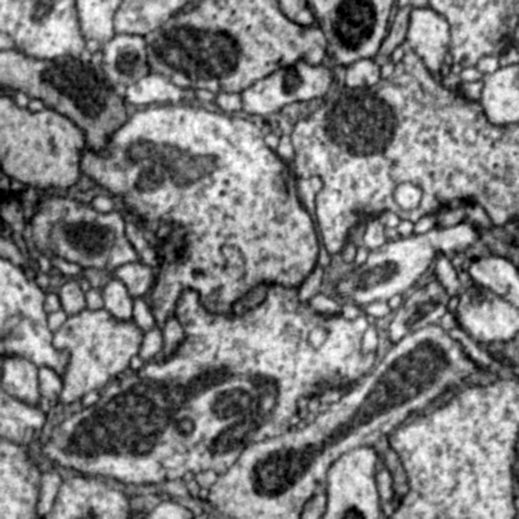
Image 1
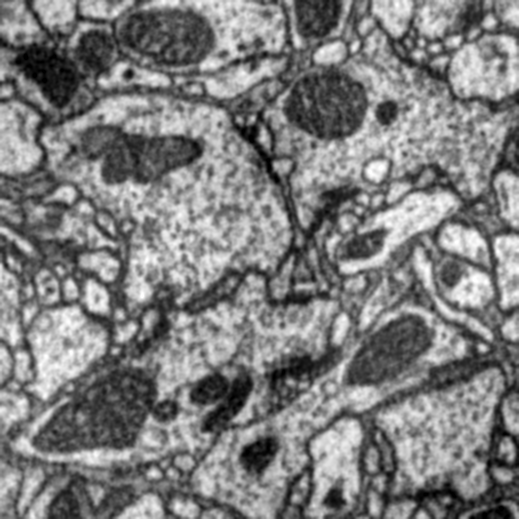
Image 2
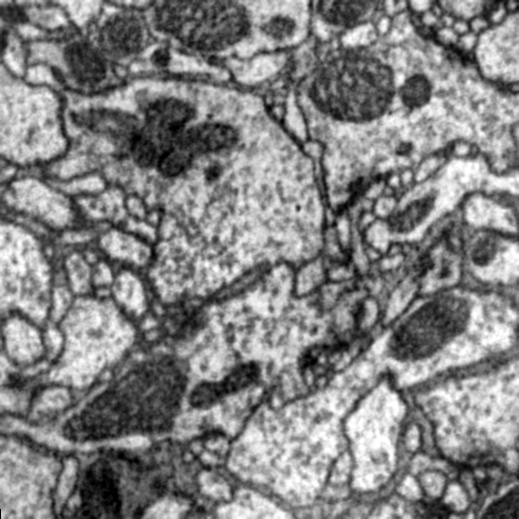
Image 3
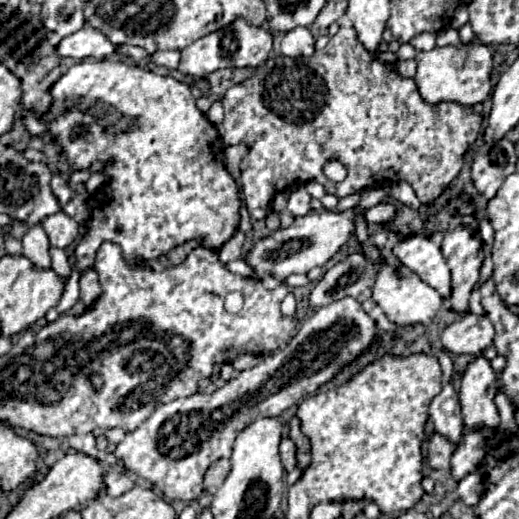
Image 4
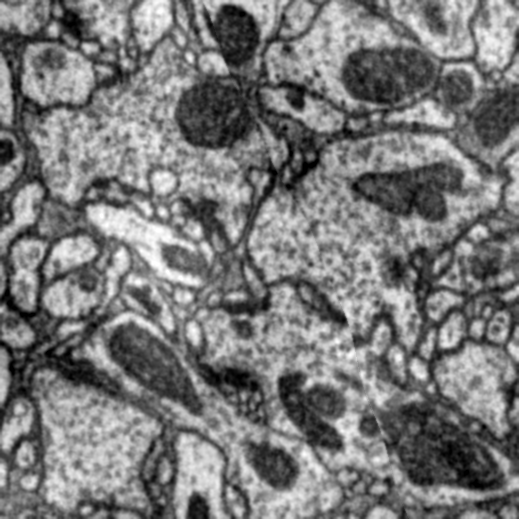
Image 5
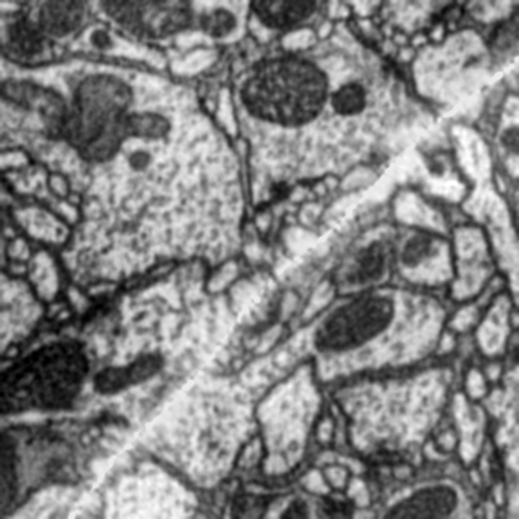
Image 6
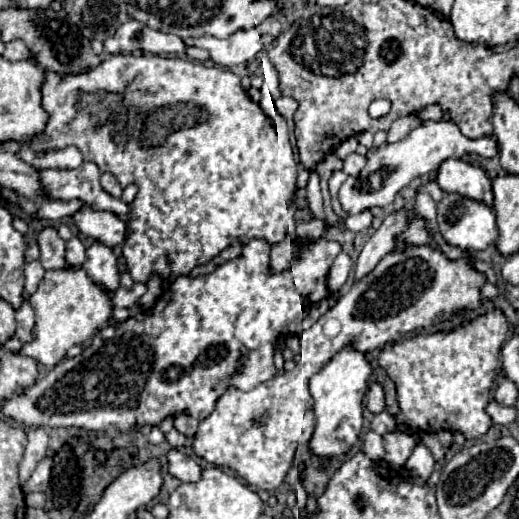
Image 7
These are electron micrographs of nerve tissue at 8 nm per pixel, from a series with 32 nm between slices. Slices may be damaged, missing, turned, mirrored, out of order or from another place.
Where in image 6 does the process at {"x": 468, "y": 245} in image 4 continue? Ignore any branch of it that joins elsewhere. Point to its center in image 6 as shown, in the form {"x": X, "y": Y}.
{"x": 474, "y": 264}

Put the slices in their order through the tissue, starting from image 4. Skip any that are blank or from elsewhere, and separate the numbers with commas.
4, 1, 5, 2, 7, 3, 6

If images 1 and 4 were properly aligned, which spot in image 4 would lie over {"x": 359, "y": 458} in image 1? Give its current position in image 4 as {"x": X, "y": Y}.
{"x": 267, "y": 426}

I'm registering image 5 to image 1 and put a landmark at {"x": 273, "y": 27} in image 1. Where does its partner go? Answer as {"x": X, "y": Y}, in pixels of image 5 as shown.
{"x": 315, "y": 45}

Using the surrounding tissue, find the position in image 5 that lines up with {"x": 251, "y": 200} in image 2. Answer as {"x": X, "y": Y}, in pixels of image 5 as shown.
{"x": 288, "y": 212}

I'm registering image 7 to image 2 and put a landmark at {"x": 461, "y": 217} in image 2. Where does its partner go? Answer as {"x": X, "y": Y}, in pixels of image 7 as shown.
{"x": 464, "y": 158}

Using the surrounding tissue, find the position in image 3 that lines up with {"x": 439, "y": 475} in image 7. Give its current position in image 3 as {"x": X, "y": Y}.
{"x": 476, "y": 514}

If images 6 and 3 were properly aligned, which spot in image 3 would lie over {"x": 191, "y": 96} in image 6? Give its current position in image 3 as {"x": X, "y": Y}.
{"x": 258, "y": 104}

